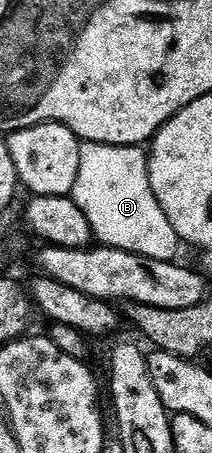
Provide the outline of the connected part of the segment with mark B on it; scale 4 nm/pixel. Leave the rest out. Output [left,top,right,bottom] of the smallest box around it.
[71,144,181,261]

